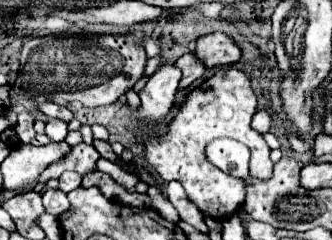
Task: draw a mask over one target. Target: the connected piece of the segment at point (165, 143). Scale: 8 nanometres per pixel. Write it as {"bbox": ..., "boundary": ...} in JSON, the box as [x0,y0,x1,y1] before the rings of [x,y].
{"bbox":[144,67,272,221],"boundary":[[[230,67],[230,69],[216,69],[210,79],[206,79],[200,87],[192,89],[186,95],[186,105],[176,111],[176,119],[170,123],[168,131],[162,137],[154,137],[144,147],[148,163],[158,171],[158,175],[170,183],[180,181],[188,199],[204,213],[218,221],[234,213],[244,197],[246,197],[246,183],[244,179],[236,179],[232,175],[222,173],[214,167],[206,155],[206,145],[216,137],[230,137],[234,141],[244,143],[250,149],[250,177],[256,179],[270,179],[272,177],[272,161],[270,149],[260,133],[250,129],[252,115],[256,113],[256,95],[250,87],[250,79]]]}

